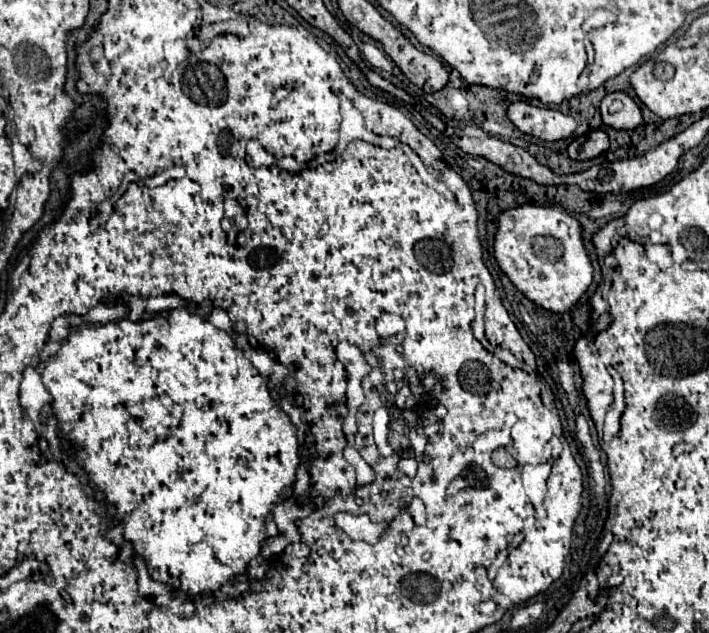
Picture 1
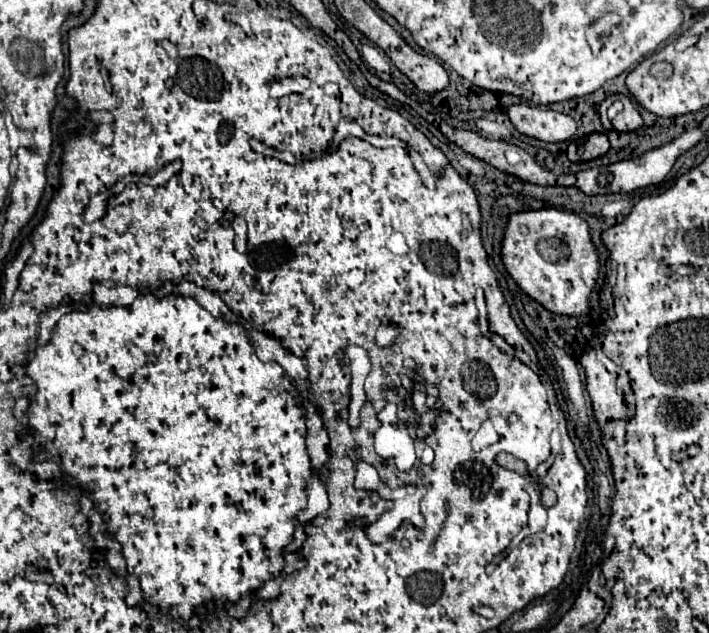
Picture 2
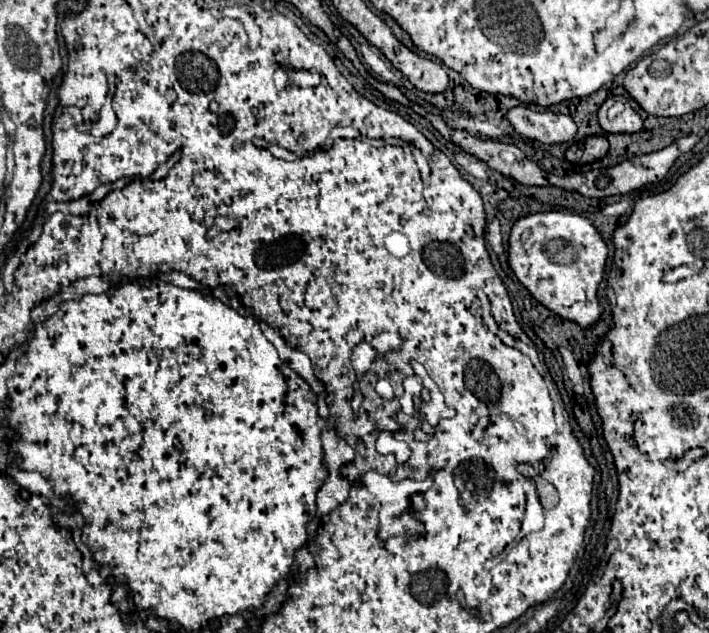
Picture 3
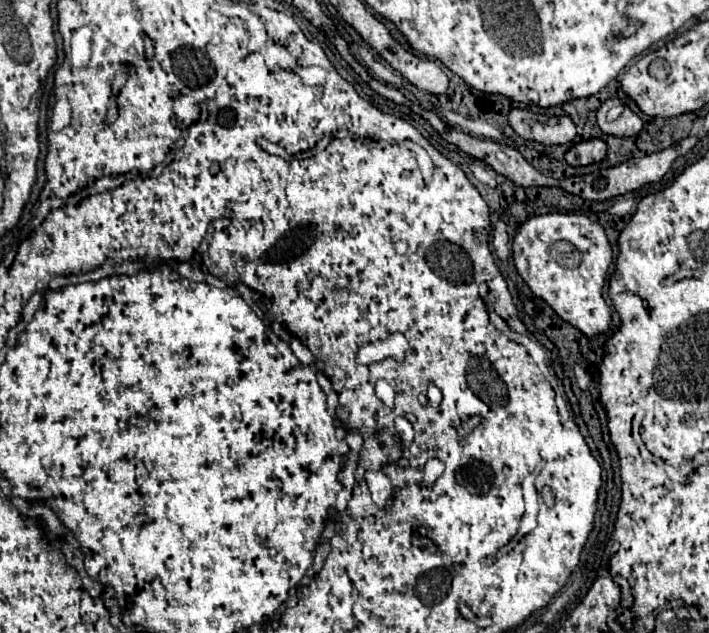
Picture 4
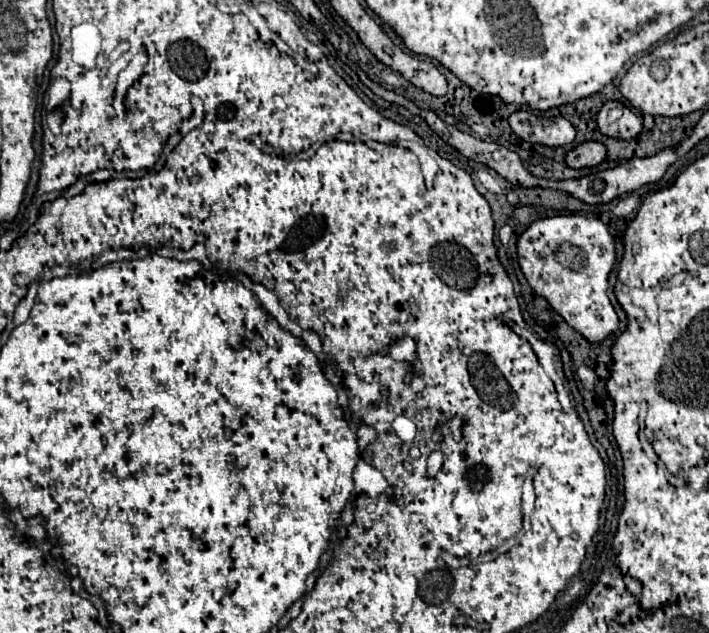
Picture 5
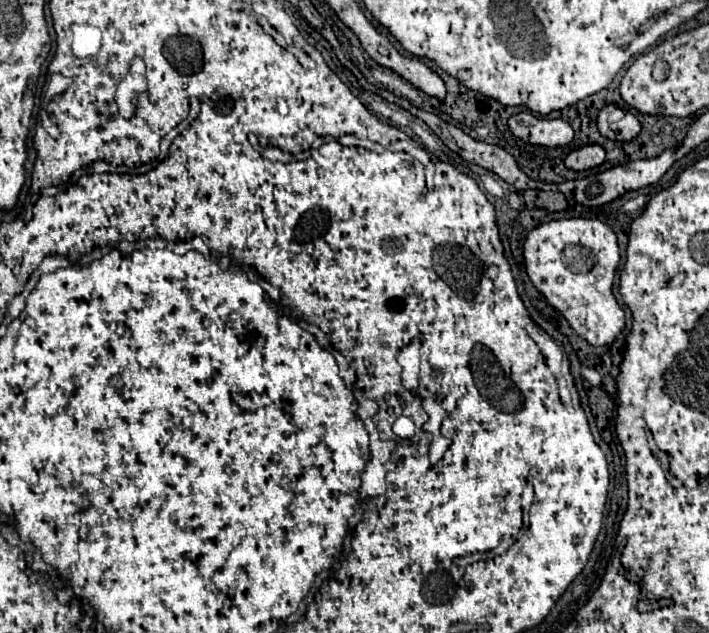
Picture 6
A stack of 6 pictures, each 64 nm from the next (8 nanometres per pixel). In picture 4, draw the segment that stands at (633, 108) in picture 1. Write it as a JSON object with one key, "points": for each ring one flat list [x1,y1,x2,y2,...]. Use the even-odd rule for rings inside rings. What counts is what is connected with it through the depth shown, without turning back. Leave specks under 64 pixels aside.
{"points":[[606,100,600,110,598,110,598,126,602,128,604,134,612,134,612,136,634,136,642,130,642,120,638,114,634,114,630,108,626,108,622,112,622,116,618,116,614,122,606,120,606,112,608,108,620,104,620,100]]}

